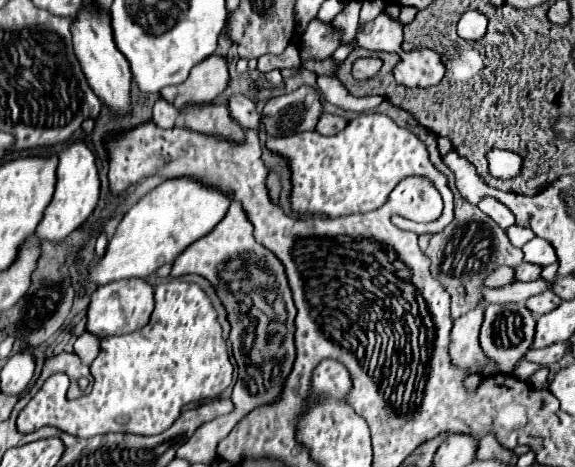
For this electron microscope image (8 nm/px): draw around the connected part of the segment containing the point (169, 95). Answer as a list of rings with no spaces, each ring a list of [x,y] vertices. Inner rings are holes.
[[[208,57],[202,65],[190,71],[190,77],[178,85],[178,89],[162,89],[160,97],[168,103],[174,103],[178,111],[188,105],[206,105],[212,103],[228,85],[228,63],[224,57]]]

